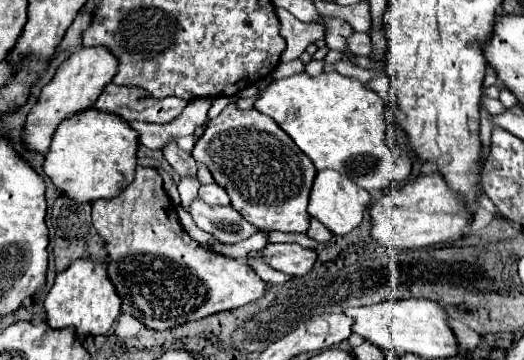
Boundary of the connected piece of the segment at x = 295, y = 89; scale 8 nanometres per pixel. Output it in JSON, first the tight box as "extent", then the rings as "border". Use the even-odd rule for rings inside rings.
{"extent":[254,71,412,189],"border":[[[324,71],[318,77],[298,73],[284,79],[276,79],[258,95],[254,109],[272,117],[292,137],[292,141],[310,157],[316,169],[340,171],[342,175],[354,179],[364,189],[384,189],[384,187],[388,189],[388,185],[394,181],[406,181],[412,171],[408,149],[402,147],[400,151],[394,151],[386,145],[384,99],[378,93],[366,89],[358,79],[340,75],[336,71]]]}

